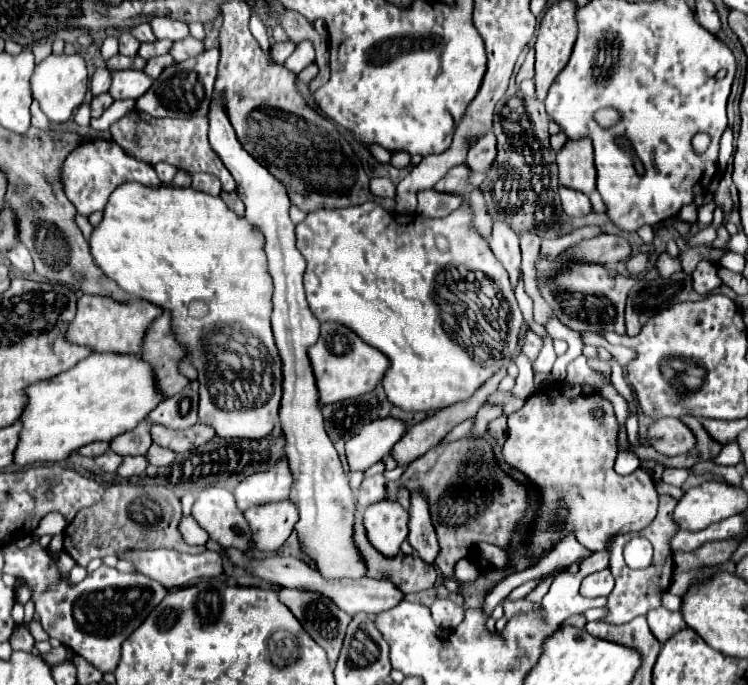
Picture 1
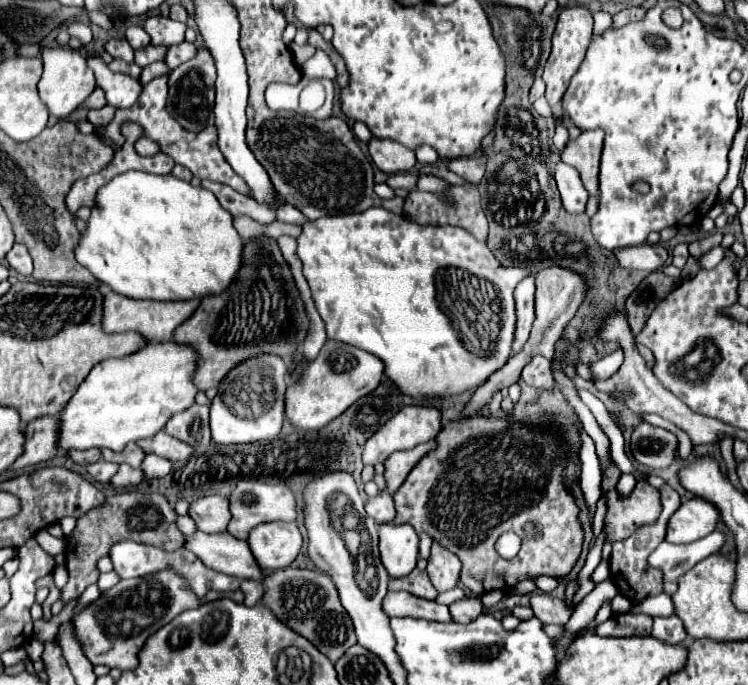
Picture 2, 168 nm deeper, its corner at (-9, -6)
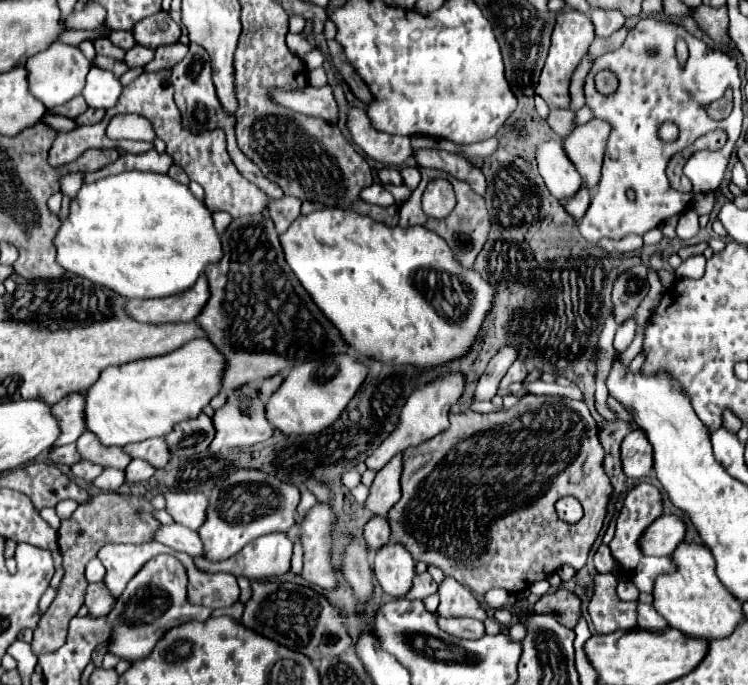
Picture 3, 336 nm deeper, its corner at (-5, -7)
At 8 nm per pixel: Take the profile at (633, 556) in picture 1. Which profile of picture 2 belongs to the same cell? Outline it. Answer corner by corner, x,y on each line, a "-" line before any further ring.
713,531
711,535
697,539
693,543
685,545
675,545
669,541
663,541
659,549
655,549
649,557
647,563
651,567
661,567
663,569
663,581
665,581
665,593
673,595
679,585
679,577
693,569
695,563
701,559
717,553
721,545
725,543
725,533
723,531

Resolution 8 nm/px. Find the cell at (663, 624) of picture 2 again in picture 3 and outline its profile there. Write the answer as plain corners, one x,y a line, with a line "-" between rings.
643,602
637,604
637,624
645,630
663,630
667,626
665,618
659,616
651,604

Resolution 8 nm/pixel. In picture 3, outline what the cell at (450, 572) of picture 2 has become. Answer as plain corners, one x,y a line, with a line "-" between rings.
451,578
443,580
443,584
439,586
439,596
439,614
443,618
477,618
482,622
487,618
484,607
473,596
473,592
459,586
459,582

